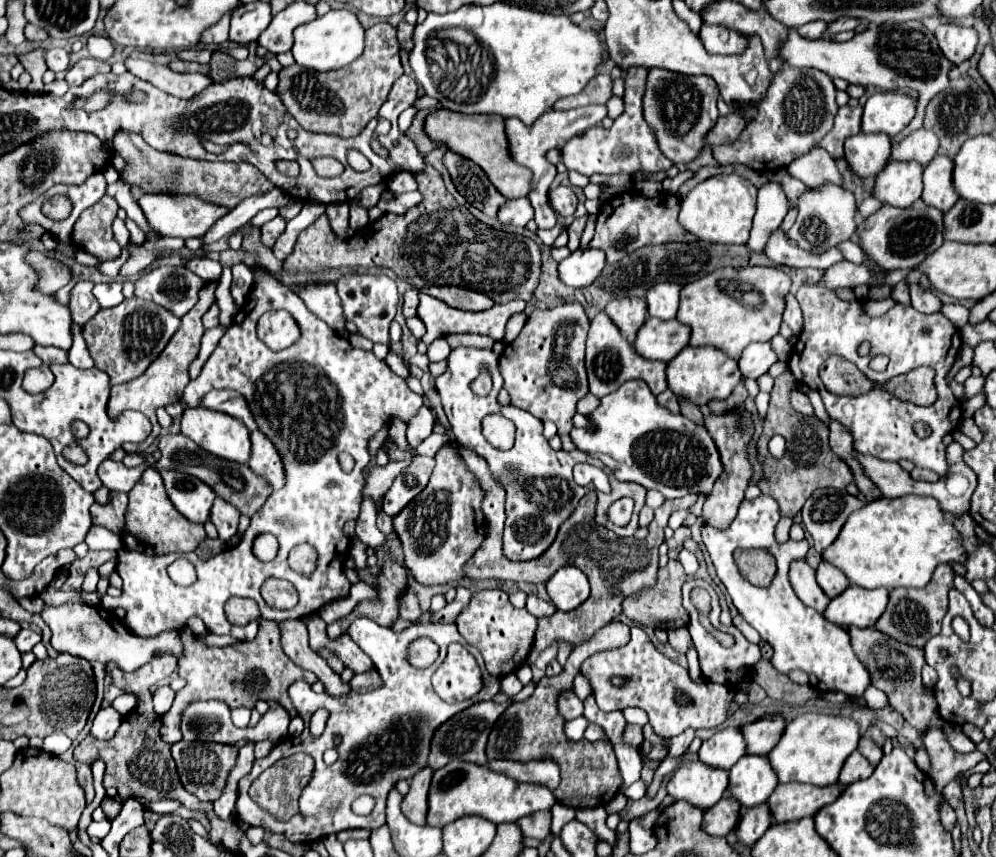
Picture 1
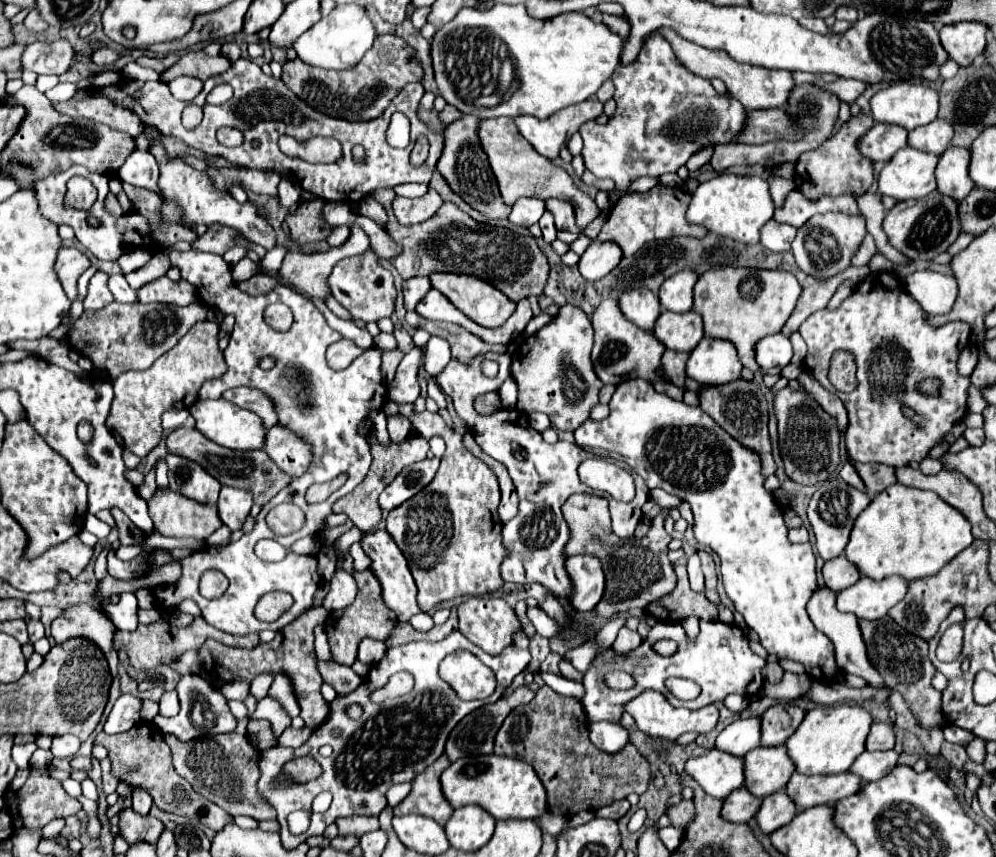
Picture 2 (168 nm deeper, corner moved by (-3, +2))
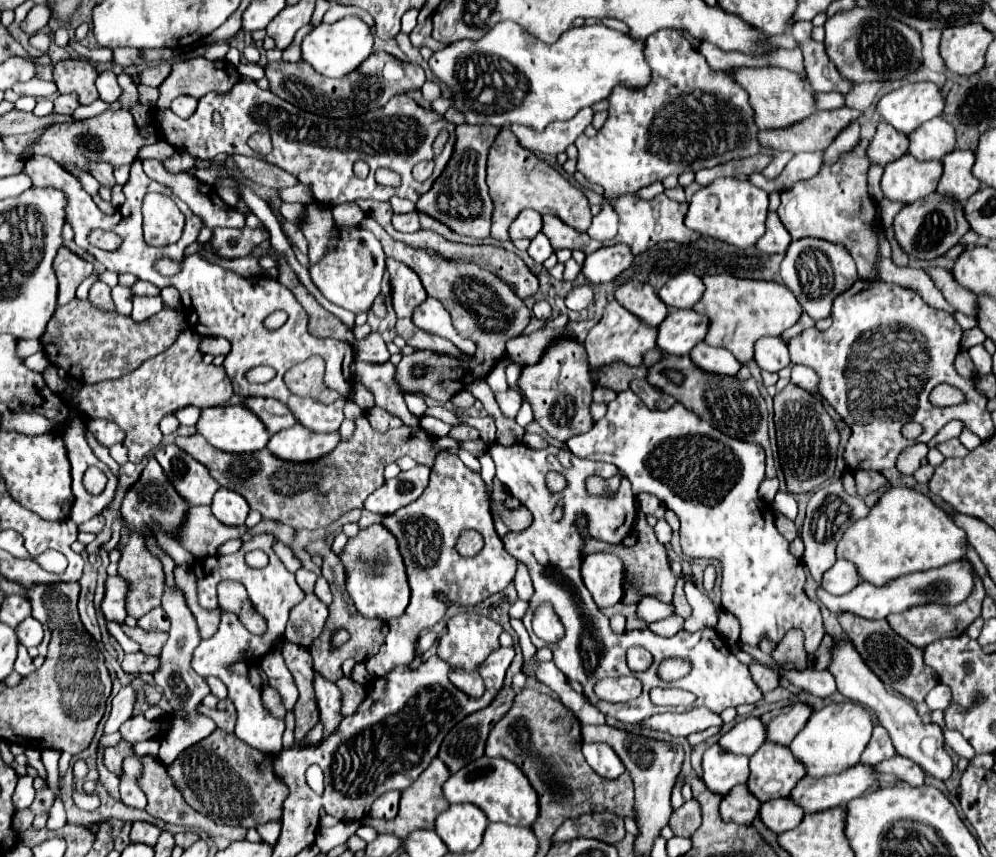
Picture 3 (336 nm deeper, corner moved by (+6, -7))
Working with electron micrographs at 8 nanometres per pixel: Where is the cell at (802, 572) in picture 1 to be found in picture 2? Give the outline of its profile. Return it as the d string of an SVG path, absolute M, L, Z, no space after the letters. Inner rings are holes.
M819 588L813 598L809 600L807 604L807 612L815 624L817 630L821 630L825 636L829 636L829 640L835 644L835 660L839 664L839 668L843 668L845 674L855 674L855 676L861 676L867 686L871 688L887 688L883 684L883 678L879 676L879 672L871 666L869 658L867 658L867 648L865 648L865 642L861 638L861 630L859 630L859 624L855 620L855 616L851 614L841 614L837 608L835 608L835 592L829 590L829 588Z

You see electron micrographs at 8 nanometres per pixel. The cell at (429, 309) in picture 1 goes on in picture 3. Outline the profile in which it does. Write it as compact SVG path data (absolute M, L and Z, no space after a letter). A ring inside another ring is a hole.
M428 297L422 305L418 305L414 309L412 321L416 327L428 331L428 333L440 333L440 337L450 339L454 345L458 345L458 349L462 349L464 353L472 355L476 351L476 343L470 339L464 339L456 333L456 329L452 327L450 315L448 311L442 307L442 303L438 299Z

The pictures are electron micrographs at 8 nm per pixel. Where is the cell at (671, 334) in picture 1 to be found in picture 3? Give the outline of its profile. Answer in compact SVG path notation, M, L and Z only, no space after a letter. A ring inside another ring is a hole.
M690 309L670 311L666 319L658 325L656 345L670 355L688 355L690 349L704 339L706 329L706 317Z

